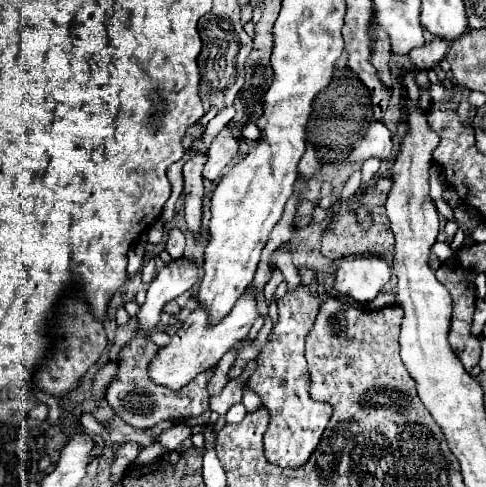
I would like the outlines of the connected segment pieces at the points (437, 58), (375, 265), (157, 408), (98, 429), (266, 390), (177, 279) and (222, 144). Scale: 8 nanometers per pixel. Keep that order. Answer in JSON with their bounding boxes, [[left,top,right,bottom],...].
[[409,38,449,70],[335,256,393,302],[105,336,213,428],[80,413,105,434],[247,286,333,468],[137,258,199,330],[203,126,239,182]]

